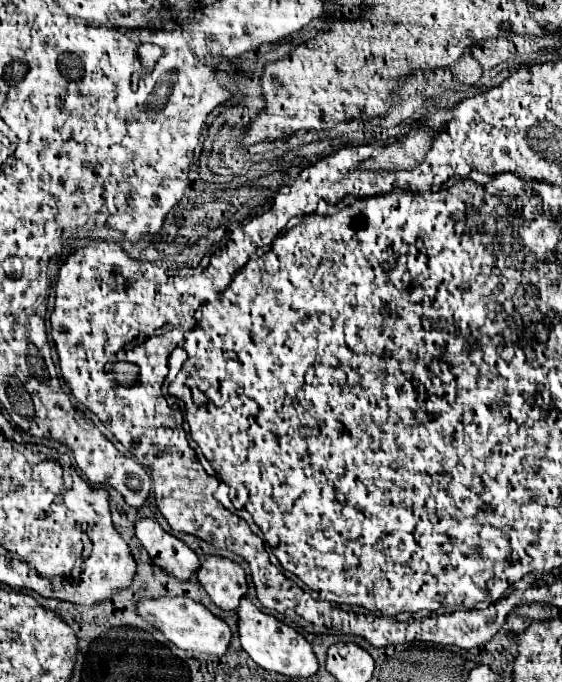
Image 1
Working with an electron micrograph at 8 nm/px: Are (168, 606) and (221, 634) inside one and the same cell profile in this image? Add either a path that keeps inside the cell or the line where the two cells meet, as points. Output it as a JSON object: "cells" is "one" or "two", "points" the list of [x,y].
{"cells":"one","points":[[200,629]]}

